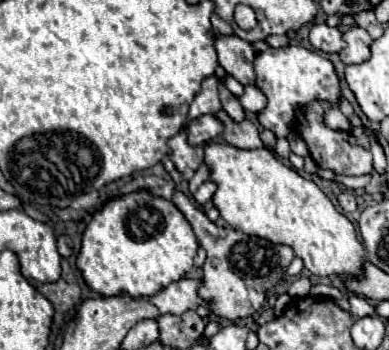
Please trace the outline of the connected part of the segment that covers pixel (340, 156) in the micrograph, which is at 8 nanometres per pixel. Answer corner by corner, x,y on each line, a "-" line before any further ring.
315,101
309,105
309,109
305,111
305,115
301,115
295,121
295,129
303,135
303,139
309,145
309,153
313,157
313,161
319,167
327,167
333,169
335,173
341,175
369,175
373,171
373,161
371,161
371,151
365,149
363,145
357,143
357,139
347,133
347,131
333,131
329,127
325,127
323,123
323,113
329,109
329,105
325,105
323,101

